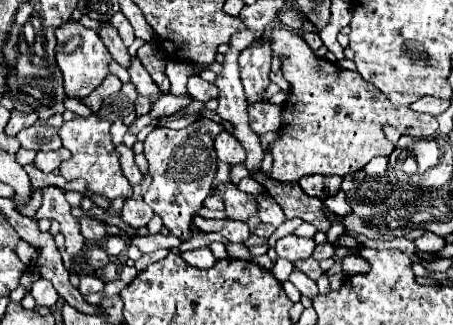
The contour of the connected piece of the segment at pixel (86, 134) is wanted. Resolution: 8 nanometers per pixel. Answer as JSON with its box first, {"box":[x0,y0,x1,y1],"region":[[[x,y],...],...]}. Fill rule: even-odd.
{"box":[58,115,132,201],"region":[[[90,115],[90,117],[74,117],[72,121],[66,121],[58,135],[62,139],[62,145],[72,153],[72,157],[68,161],[62,161],[60,165],[60,173],[66,179],[86,179],[88,181],[88,191],[96,193],[96,195],[104,195],[110,201],[116,197],[130,197],[132,195],[132,187],[128,183],[128,179],[124,177],[122,169],[120,169],[120,161],[118,161],[118,153],[112,145],[110,139],[110,121],[102,119],[98,115]]]}

